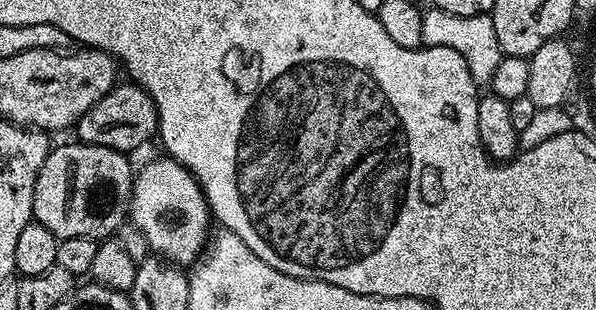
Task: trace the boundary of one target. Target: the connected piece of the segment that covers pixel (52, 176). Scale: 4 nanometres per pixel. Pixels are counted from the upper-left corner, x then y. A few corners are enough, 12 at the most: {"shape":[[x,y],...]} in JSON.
{"shape":[[56,145],[33,188],[58,239],[110,239],[129,218],[122,150]]}

